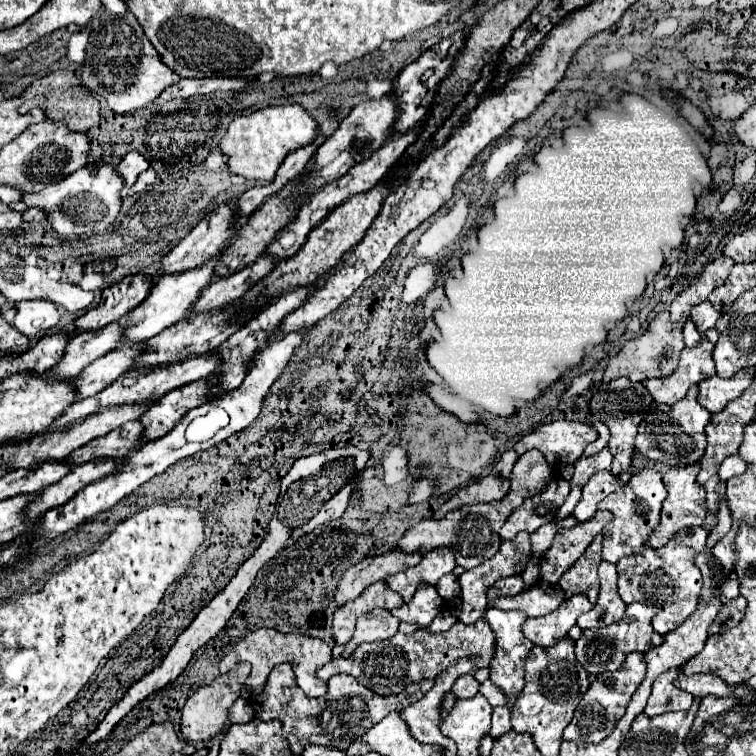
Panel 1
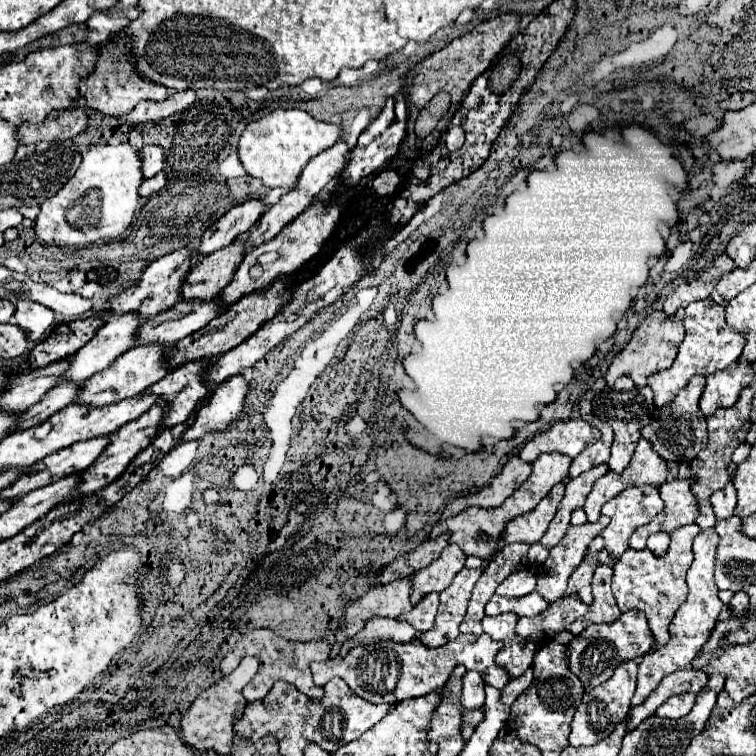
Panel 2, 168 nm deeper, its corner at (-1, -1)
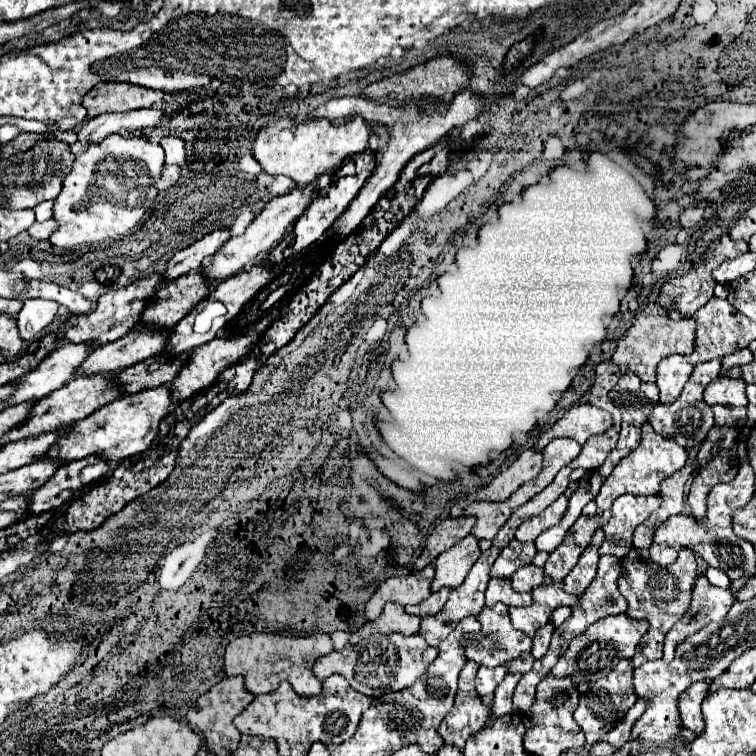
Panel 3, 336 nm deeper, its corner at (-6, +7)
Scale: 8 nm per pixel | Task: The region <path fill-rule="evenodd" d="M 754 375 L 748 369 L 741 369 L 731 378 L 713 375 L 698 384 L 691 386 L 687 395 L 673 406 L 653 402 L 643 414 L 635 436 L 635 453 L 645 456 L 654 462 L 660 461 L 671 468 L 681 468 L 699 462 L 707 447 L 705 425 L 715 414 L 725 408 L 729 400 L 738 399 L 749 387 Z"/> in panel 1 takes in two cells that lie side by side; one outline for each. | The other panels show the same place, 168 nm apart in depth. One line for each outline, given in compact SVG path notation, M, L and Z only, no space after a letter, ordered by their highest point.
M741 369L731 378L721 378L713 375L698 383L699 395L697 401L705 410L715 414L725 408L729 400L738 399L749 387L754 375L748 369Z
M691 386L687 395L673 406L653 402L643 414L635 436L635 453L645 456L654 462L660 461L671 468L681 468L699 462L707 447L705 425L711 420L712 414L705 410L697 401L699 386Z

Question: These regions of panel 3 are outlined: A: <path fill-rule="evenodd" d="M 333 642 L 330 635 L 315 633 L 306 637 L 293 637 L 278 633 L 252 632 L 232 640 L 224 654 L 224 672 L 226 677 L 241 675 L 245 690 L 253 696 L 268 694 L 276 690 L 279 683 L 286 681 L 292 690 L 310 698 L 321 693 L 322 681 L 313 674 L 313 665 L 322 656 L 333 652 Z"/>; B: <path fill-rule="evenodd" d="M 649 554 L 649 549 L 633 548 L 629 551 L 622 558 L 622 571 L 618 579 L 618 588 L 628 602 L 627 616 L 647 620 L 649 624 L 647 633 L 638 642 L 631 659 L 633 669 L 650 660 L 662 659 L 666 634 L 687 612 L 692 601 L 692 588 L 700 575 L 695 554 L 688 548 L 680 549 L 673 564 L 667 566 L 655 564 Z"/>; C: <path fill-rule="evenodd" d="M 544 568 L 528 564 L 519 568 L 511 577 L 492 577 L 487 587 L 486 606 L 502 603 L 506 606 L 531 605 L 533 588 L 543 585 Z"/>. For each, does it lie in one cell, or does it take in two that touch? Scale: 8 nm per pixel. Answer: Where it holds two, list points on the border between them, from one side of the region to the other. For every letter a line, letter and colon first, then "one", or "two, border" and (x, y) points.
A: one
B: one
C: two, border (510, 577), (511, 586), (516, 591), (529, 592)

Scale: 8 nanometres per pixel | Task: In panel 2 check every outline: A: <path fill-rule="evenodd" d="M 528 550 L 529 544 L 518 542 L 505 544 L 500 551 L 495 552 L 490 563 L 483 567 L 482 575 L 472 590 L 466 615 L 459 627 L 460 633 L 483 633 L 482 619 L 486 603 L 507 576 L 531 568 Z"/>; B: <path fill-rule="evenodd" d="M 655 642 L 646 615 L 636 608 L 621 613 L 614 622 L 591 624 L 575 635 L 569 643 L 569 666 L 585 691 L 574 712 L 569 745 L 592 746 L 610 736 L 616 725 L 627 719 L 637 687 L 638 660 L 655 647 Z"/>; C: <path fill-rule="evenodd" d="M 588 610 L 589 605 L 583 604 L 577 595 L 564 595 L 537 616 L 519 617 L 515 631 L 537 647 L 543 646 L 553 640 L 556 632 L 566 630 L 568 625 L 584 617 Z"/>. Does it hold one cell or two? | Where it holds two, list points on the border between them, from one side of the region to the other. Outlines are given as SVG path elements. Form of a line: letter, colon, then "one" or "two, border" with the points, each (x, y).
A: one
B: two, border (637, 660), (634, 658), (622, 662), (612, 672), (611, 676), (602, 683), (585, 688)
C: one

